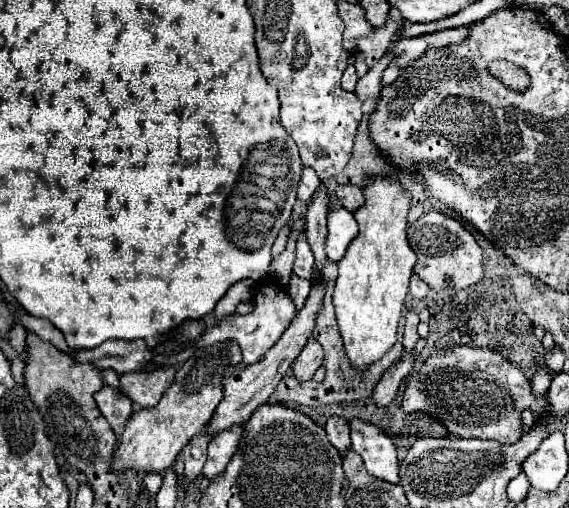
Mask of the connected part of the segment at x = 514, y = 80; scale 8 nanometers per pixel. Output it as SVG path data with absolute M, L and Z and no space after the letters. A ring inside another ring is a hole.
M493 61L491 63L491 69L489 69L495 77L499 77L505 85L509 85L511 89L517 89L517 91L523 91L529 83L529 77L523 69L515 67L513 63L507 63L507 61Z

